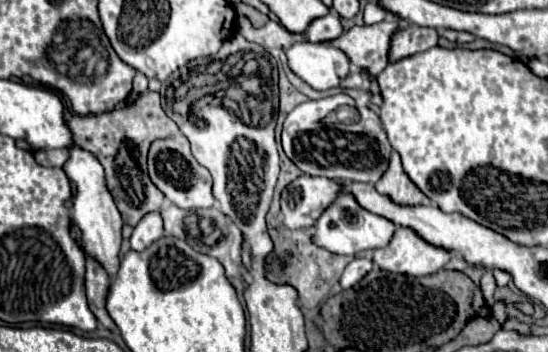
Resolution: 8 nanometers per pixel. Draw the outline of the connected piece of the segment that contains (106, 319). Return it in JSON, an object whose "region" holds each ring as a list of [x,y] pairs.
{"region":[[[87,259],[87,273],[85,273],[85,287],[87,287],[87,299],[89,309],[95,313],[101,325],[105,325],[109,331],[115,329],[113,319],[109,317],[105,309],[107,301],[107,287],[109,287],[109,275],[101,265],[97,265],[93,259]]]}

